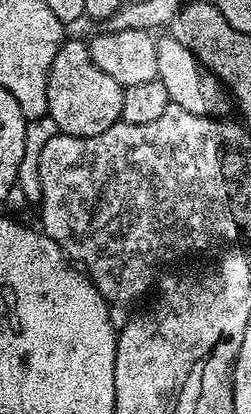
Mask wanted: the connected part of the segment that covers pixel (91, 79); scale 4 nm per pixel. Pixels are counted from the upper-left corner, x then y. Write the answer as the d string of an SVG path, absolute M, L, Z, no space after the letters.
M83 40L62 41L47 79L48 117L55 119L58 134L66 137L103 135L107 127L121 120L125 90L107 71L99 71L91 59L91 51Z

